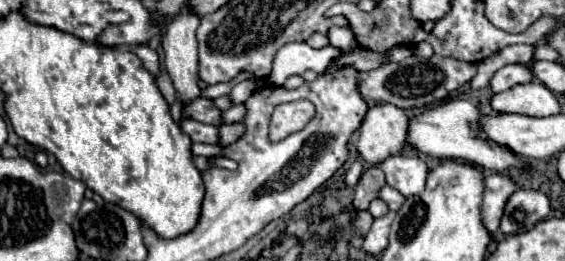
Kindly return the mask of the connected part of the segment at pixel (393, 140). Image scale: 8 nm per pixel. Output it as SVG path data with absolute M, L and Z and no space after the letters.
M391 103L369 107L359 131L359 153L371 165L381 163L389 155L397 155L405 145L407 111Z

